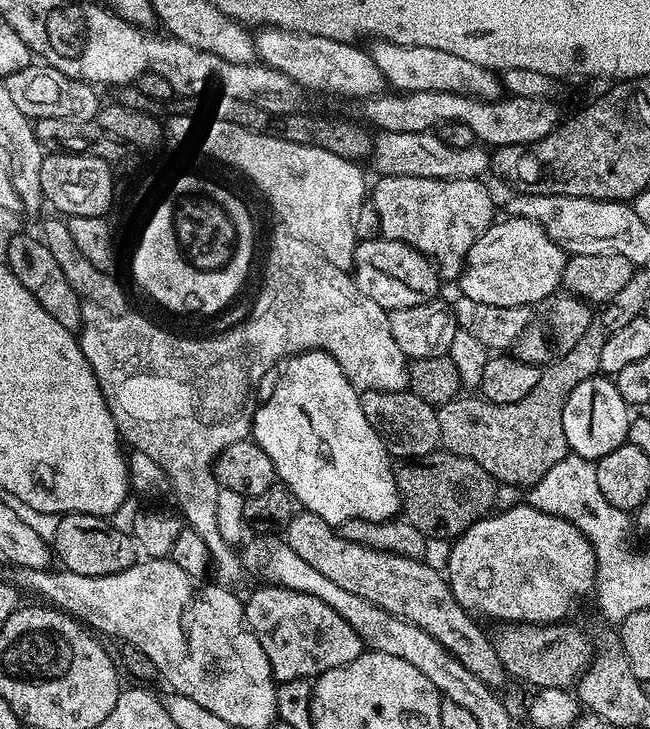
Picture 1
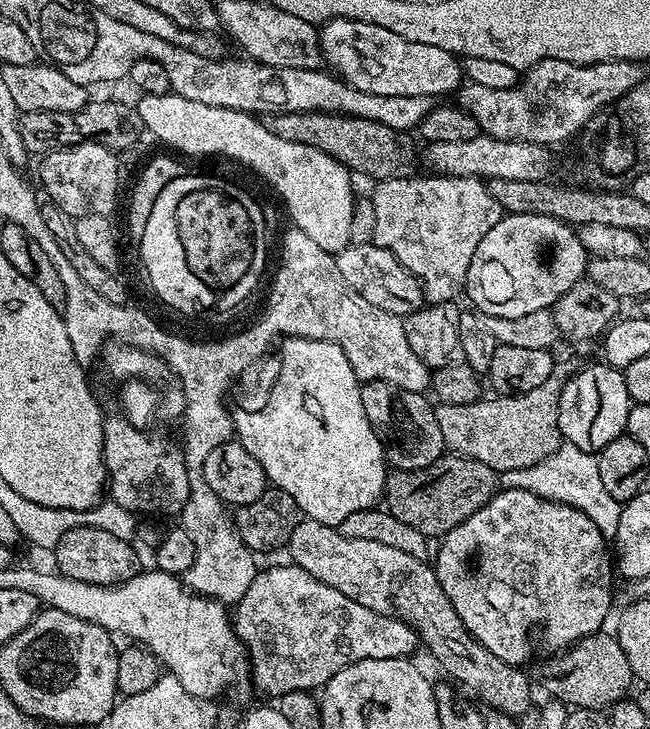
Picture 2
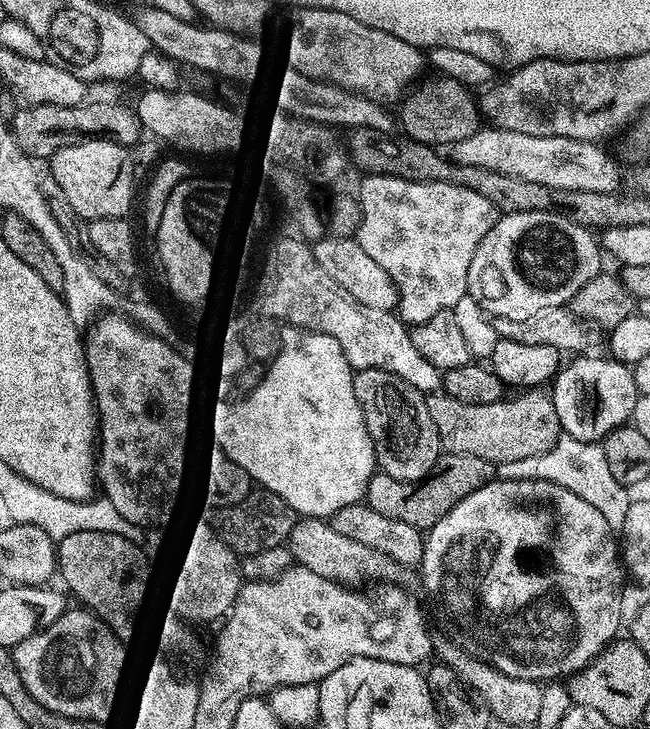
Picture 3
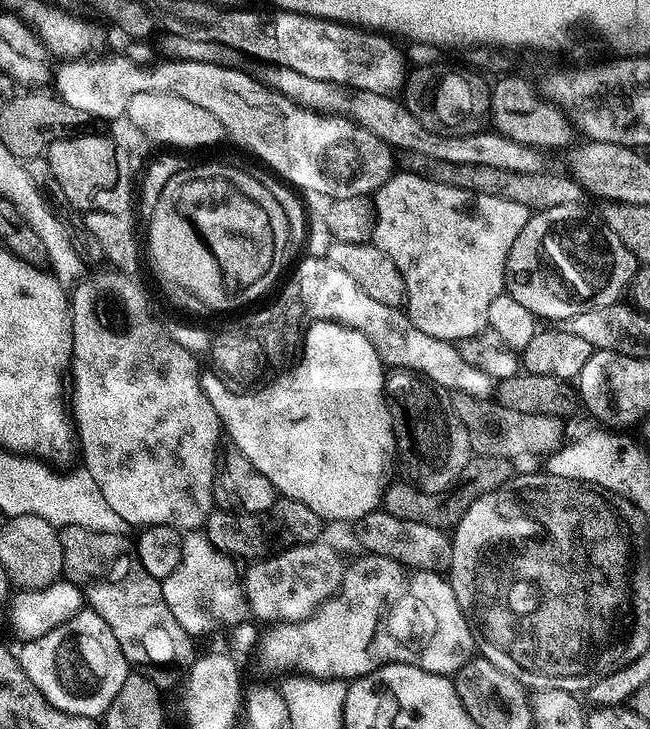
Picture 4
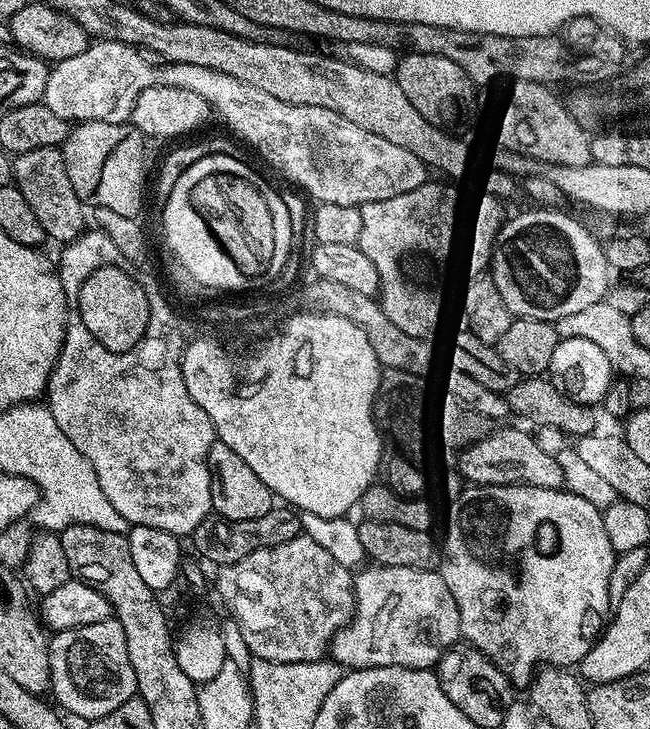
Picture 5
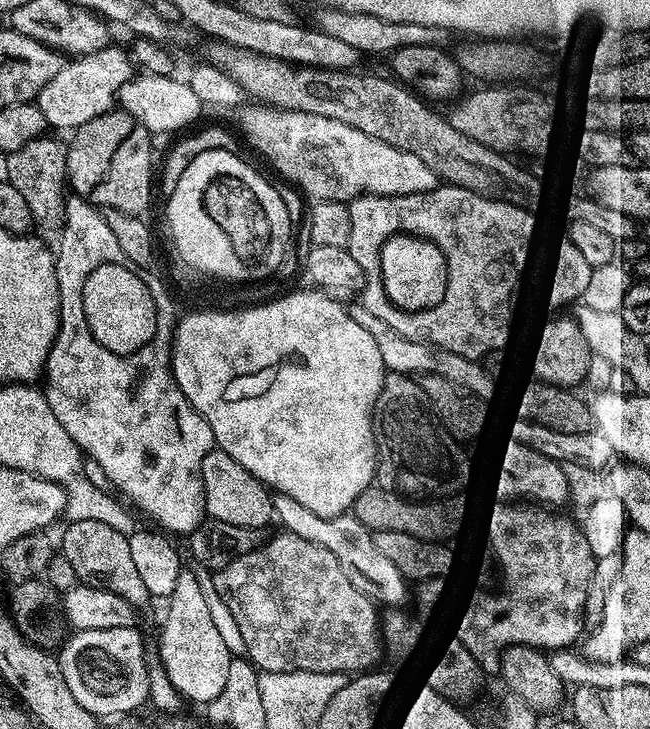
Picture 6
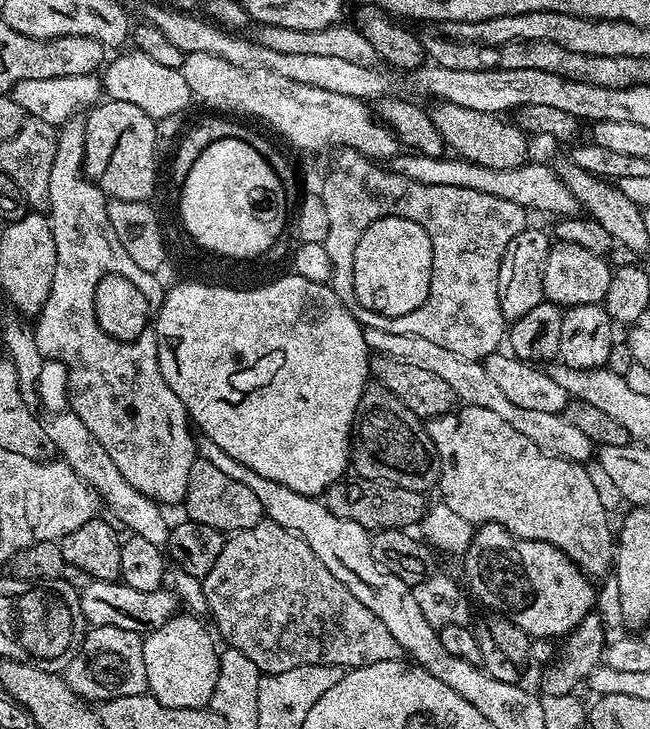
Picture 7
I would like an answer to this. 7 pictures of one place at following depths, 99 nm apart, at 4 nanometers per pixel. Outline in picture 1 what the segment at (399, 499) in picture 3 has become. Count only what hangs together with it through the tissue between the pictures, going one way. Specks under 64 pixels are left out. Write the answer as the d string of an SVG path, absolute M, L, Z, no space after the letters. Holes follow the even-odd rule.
M445 450L397 463L394 475L396 489L400 492L403 519L419 530L425 538L458 537L471 524L489 515L497 503L497 477L488 473L470 457L462 457Z

